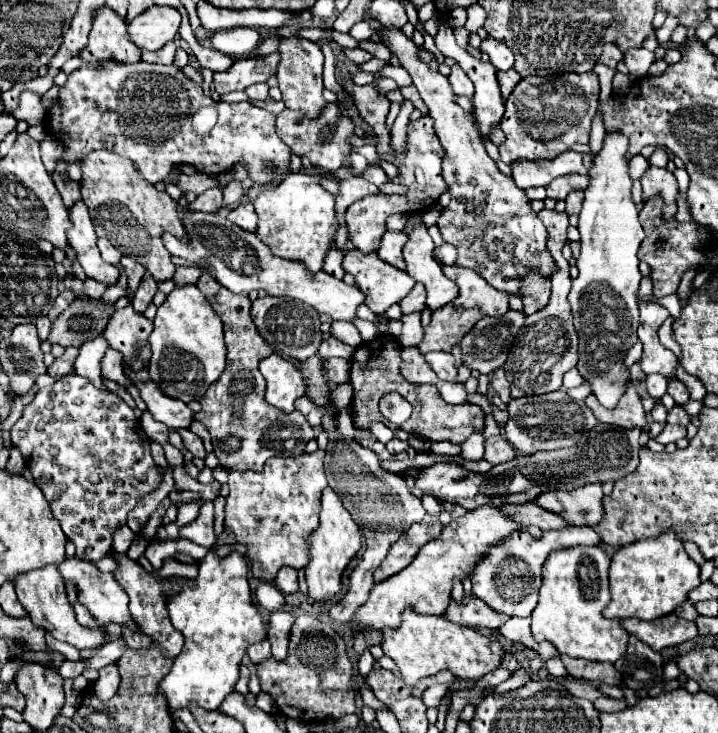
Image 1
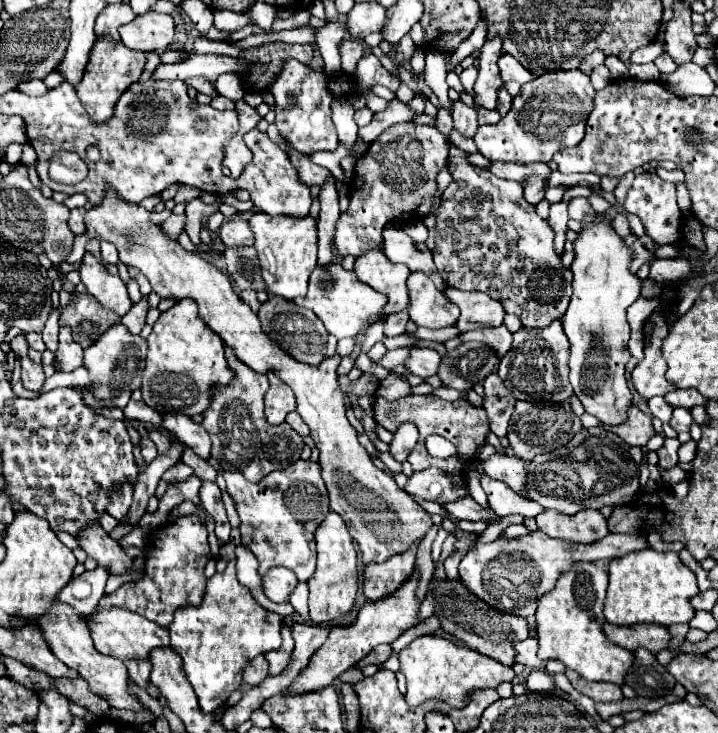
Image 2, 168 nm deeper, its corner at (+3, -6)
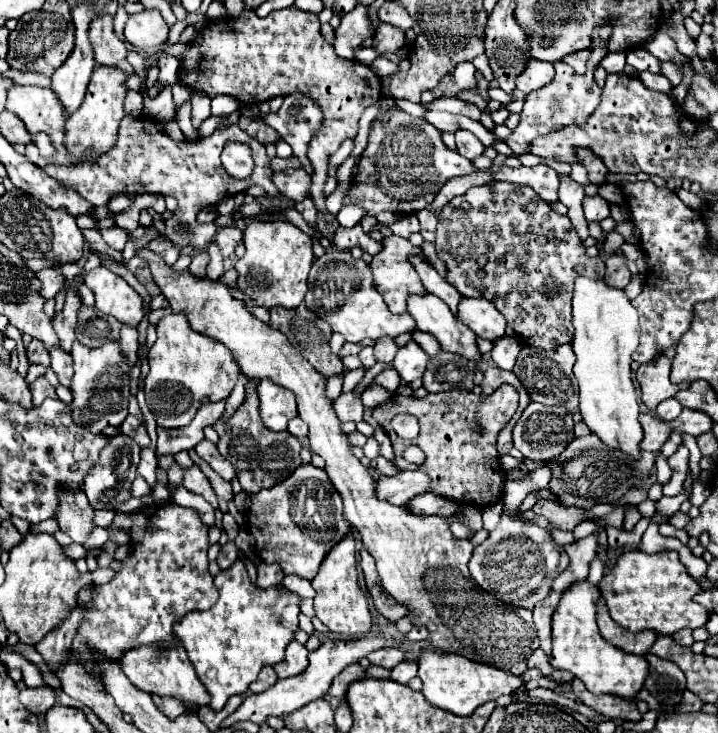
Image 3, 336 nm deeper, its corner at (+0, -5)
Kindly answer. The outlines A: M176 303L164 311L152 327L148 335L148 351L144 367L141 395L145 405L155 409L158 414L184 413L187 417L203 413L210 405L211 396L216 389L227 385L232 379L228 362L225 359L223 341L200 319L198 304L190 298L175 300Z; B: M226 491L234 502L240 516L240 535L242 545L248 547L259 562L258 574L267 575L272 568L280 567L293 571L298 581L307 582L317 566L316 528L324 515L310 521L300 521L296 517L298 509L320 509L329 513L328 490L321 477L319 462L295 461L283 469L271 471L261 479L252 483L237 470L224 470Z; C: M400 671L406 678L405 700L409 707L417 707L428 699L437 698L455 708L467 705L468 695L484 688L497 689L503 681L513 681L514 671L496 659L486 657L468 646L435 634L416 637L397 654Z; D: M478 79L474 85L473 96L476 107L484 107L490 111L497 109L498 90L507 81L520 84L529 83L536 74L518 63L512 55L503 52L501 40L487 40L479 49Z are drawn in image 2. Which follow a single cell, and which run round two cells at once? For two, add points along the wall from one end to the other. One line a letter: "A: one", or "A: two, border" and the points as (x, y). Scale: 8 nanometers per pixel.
A: one
B: one
C: one
D: two, border (503, 52), (496, 62), (500, 79), (503, 82)

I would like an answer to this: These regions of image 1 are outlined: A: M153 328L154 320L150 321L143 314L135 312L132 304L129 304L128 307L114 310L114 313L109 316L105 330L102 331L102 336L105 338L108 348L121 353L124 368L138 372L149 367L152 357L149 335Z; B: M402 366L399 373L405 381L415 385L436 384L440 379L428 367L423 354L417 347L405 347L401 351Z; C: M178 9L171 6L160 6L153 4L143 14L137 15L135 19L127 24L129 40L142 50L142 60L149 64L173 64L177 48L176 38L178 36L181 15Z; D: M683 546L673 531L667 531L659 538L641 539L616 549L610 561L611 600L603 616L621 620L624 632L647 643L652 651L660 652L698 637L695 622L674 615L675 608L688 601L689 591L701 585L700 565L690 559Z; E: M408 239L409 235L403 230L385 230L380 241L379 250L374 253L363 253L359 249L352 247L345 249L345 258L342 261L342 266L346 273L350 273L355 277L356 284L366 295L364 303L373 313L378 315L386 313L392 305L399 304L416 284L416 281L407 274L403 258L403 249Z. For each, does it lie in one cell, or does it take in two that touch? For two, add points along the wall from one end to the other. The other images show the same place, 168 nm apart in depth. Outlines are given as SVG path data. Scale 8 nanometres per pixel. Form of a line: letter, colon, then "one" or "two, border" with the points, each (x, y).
A: one
B: one
C: two, border (174, 41), (170, 40), (157, 50), (142, 50)
D: two, border (673, 613), (671, 612), (650, 620), (636, 617), (628, 617), (621, 620)
E: two, border (376, 251), (384, 261), (405, 270)

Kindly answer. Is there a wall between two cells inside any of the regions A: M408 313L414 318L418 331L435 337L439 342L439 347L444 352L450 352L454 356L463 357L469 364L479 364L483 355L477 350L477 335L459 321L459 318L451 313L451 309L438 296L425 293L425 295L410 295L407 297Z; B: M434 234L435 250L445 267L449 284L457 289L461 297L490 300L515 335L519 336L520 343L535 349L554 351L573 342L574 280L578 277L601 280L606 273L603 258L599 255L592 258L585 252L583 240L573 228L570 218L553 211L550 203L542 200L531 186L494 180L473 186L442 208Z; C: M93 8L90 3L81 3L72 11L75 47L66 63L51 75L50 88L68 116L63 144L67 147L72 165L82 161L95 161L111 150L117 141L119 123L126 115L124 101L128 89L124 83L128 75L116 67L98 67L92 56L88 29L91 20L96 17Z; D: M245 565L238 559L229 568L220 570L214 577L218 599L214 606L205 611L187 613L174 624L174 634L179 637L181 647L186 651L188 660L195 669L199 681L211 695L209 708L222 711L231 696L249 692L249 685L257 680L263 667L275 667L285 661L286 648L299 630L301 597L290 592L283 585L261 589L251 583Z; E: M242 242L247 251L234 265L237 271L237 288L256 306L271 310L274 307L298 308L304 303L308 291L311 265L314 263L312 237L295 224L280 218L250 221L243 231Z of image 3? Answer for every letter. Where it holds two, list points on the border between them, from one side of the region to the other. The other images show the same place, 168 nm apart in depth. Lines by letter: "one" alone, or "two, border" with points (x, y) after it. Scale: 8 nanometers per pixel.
A: one
B: one
C: two, border (96, 65), (91, 73), (80, 106), (68, 116)
D: one
E: one

